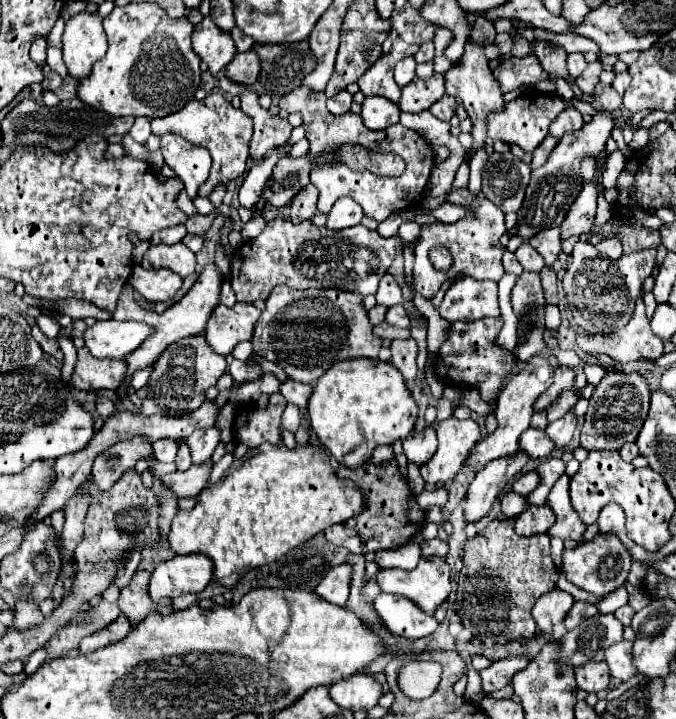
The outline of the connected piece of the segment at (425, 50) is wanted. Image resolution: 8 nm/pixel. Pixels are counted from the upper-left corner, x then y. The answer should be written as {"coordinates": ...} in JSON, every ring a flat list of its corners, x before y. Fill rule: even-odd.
{"coordinates":[[428,41,428,43,422,43,422,45,420,45,420,51,414,55,414,59,416,59,418,63,432,61,432,57,434,57,434,45,432,45,432,41]]}

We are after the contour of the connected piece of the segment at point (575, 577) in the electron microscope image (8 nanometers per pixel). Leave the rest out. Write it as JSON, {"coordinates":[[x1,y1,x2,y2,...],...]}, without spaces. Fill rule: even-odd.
{"coordinates":[[598,533,592,541,582,541,574,549,564,549,562,561,564,561,562,569,570,583,574,583,576,587,588,593,604,597,616,587,626,583,626,577,632,565,632,555,628,553,628,547,622,545,616,533]]}

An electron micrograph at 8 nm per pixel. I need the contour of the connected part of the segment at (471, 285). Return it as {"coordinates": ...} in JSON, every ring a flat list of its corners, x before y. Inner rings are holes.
{"coordinates":[[460,277,450,283,438,311,446,321,474,321,482,317,498,317,498,287,494,281]]}

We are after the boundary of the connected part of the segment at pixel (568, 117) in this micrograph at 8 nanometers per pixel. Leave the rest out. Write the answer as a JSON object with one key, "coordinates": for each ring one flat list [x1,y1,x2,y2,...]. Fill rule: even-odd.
{"coordinates":[[566,107,564,113,560,113,560,117,550,125,550,133,560,139,562,135,566,135,566,133,570,133,570,131,580,129,582,125,584,125,582,113,580,113,576,107]]}

